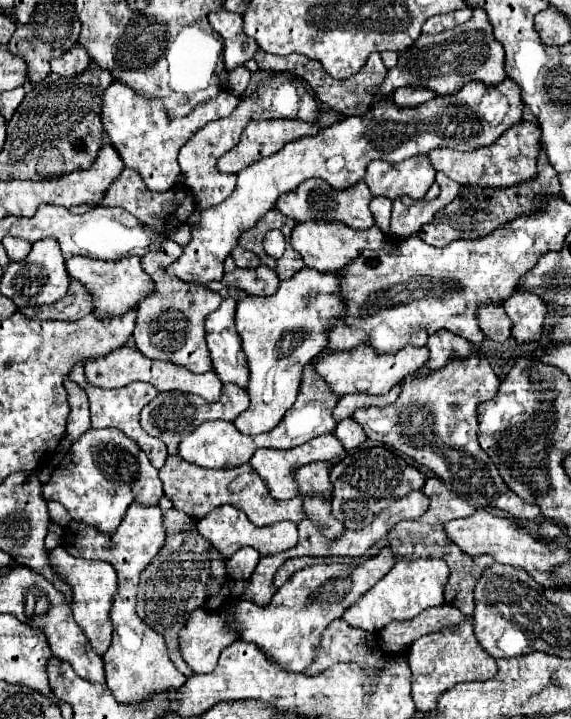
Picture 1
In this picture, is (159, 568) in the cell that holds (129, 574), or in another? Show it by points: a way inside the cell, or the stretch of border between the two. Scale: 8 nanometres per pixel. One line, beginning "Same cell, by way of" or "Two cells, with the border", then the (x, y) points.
Two cells, with the border (163, 514), (168, 538), (163, 549), (157, 554), (157, 557), (153, 558), (147, 568), (143, 570), (137, 594), (136, 609), (143, 622), (150, 626)

